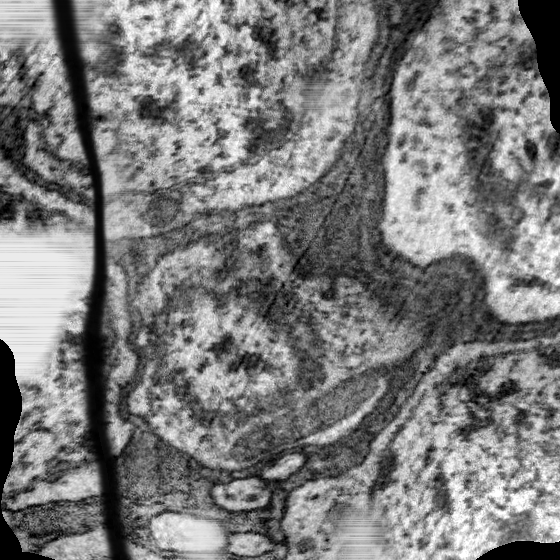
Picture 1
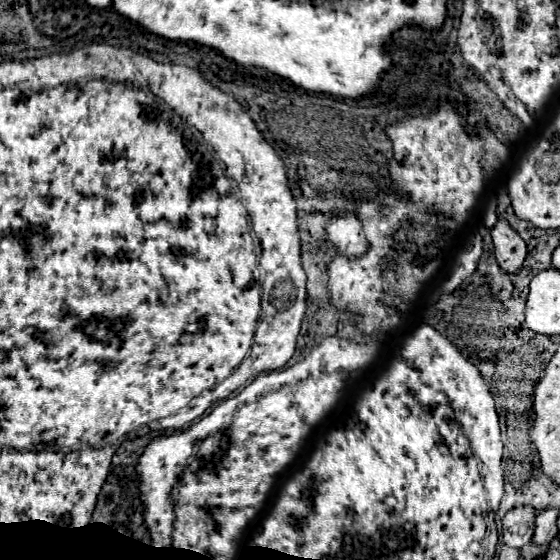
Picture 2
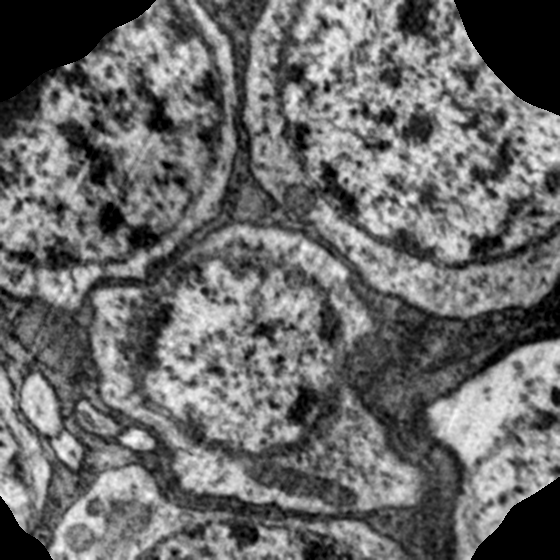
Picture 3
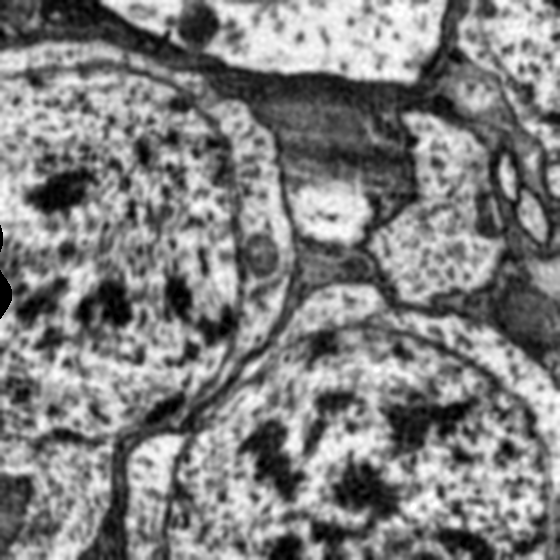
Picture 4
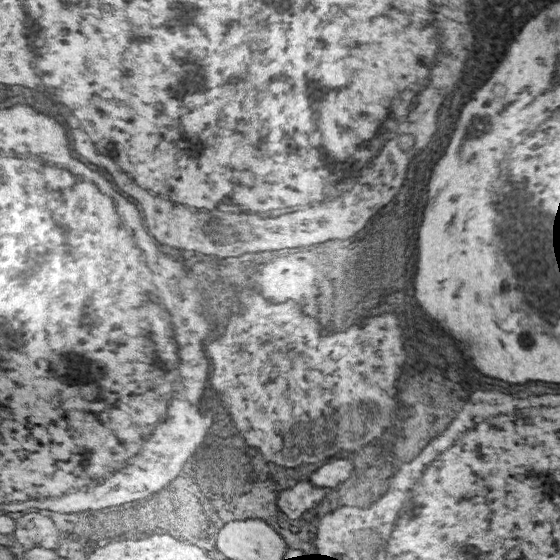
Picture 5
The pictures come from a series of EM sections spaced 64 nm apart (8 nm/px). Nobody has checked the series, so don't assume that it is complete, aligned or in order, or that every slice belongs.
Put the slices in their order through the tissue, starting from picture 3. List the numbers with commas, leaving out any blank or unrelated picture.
3, 1, 2, 5, 4

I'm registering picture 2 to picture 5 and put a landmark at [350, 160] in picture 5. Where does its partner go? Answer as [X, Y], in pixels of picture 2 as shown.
[199, 160]

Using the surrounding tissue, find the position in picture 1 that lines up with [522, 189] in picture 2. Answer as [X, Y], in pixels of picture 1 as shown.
[322, 492]

